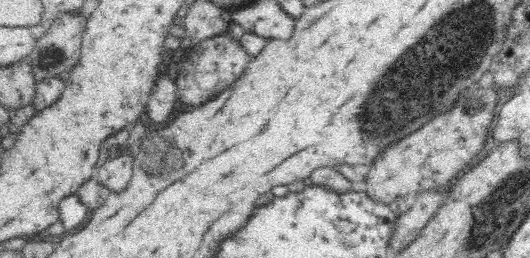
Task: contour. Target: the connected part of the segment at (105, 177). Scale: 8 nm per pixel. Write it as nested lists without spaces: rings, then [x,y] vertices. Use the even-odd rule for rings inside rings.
[[[128,150],[128,153],[119,156],[118,159],[108,159],[95,171],[94,177],[110,189],[110,192],[124,191],[132,177],[134,159]]]

